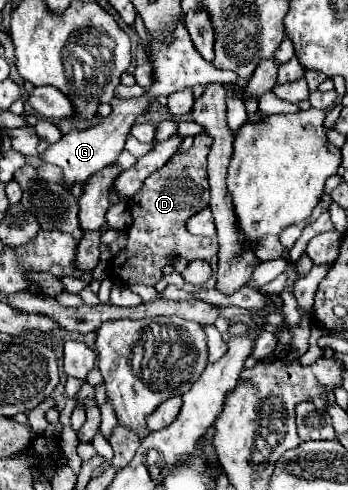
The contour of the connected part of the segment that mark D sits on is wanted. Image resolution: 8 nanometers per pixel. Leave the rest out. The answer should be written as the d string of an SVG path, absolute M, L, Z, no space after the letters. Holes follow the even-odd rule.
M196 134L194 142L186 154L174 154L170 158L170 162L166 162L166 166L162 166L160 170L150 174L146 178L142 190L138 190L138 194L134 194L134 198L130 202L130 212L132 212L134 222L128 228L128 246L112 260L112 274L116 274L120 282L124 282L128 286L130 284L154 286L160 278L174 282L170 274L176 270L176 286L182 290L188 290L188 292L198 292L200 290L198 286L186 284L180 276L180 272L188 266L188 262L192 262L196 258L210 262L212 270L216 274L216 270L218 270L218 242L206 240L200 236L190 236L190 232L184 230L184 224L192 214L198 214L198 210L204 210L210 206L210 186L208 186L208 176L206 176L206 154L210 150L210 144L212 144L212 138L208 134ZM170 254L178 254L180 260L176 260L176 264L174 264L174 260L170 260Z

